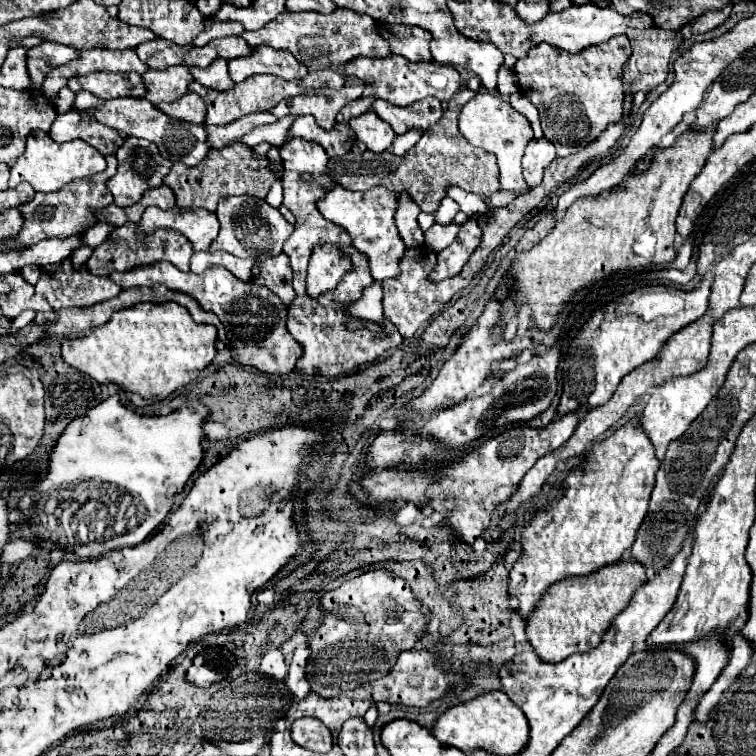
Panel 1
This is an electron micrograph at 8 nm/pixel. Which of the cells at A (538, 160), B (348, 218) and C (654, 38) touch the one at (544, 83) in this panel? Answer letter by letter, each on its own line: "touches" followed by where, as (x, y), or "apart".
A: touches (552, 143)
B: apart
C: touches (626, 60)

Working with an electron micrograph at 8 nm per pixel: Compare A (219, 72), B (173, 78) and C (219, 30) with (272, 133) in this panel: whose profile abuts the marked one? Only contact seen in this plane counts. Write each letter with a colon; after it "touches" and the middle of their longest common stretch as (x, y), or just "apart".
A: apart
B: apart
C: apart

